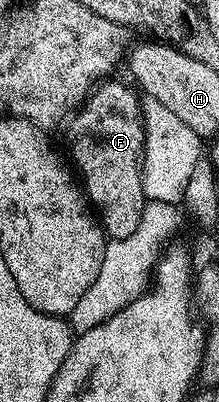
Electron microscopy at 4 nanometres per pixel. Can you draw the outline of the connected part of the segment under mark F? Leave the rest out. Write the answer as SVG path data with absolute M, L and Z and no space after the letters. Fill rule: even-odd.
M113 81L96 84L85 96L79 110L68 120L65 143L69 146L68 162L75 171L77 166L79 179L81 174L84 194L102 231L110 240L115 240L135 233L147 202L143 187L145 120L143 103L137 100L138 92L128 82L109 82Z

